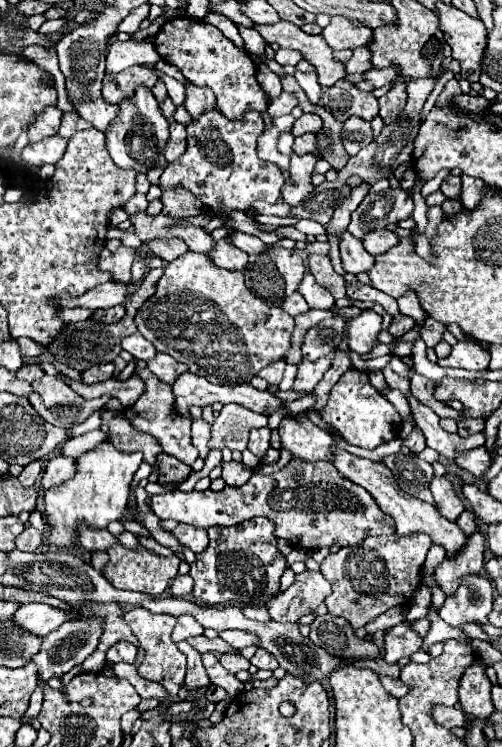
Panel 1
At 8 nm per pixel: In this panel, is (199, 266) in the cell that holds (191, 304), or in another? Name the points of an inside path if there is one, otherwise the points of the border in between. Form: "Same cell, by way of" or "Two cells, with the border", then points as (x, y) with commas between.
Same cell, by way of (196, 286)

